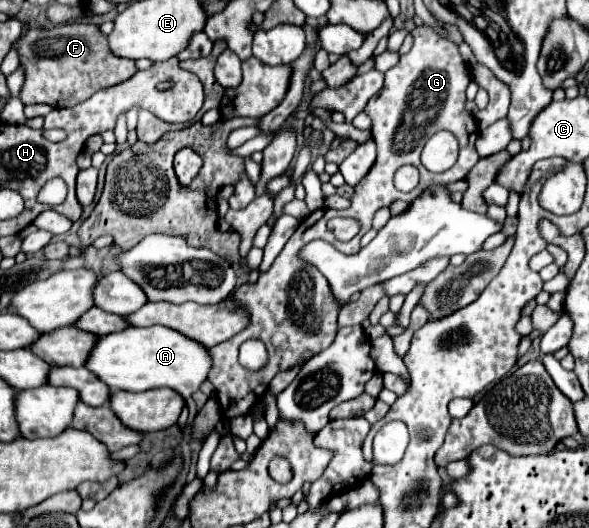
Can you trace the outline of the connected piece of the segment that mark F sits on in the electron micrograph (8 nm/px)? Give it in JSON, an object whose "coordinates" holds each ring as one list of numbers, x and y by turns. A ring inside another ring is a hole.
{"coordinates":[[65,23,43,31,31,29,17,47,25,67,25,85,21,89,21,101,25,105,45,103,51,107,73,107,101,89,131,79,139,71,133,59,113,55,107,35,91,23]]}

